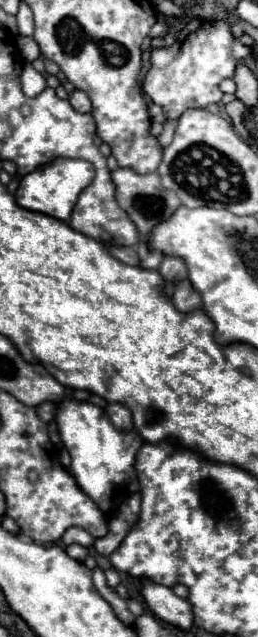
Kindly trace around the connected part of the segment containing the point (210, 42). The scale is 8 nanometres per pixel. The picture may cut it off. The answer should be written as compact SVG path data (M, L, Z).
M189 21L169 49L157 49L151 53L153 65L145 75L143 91L153 99L153 103L159 103L165 109L169 119L181 117L181 113L189 107L201 109L209 103L219 103L223 97L219 83L233 77L237 63L231 53L231 43L233 33L225 21Z

